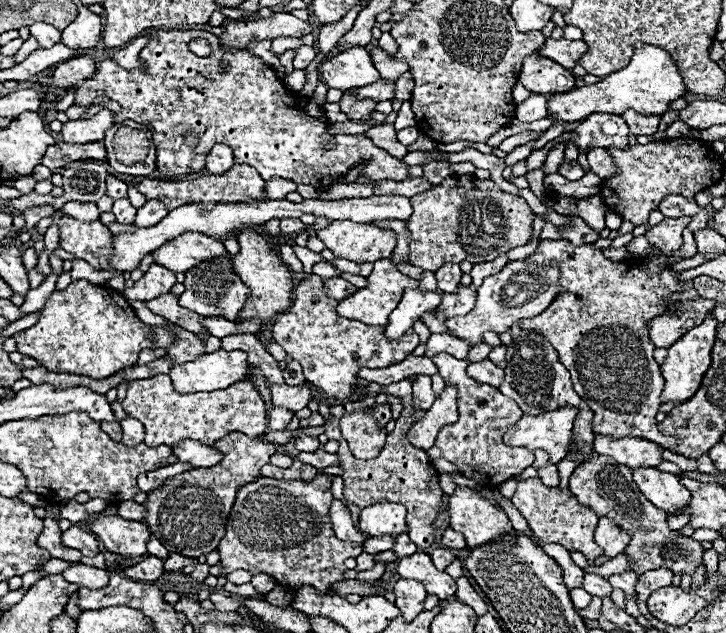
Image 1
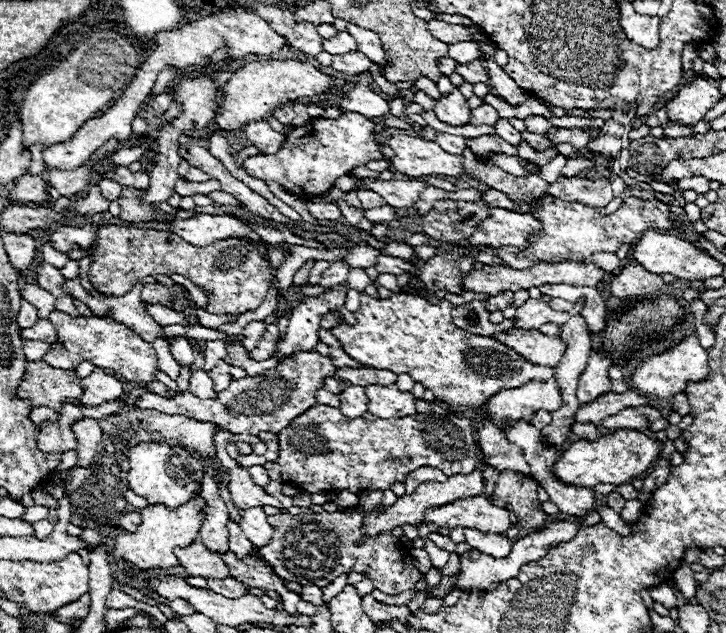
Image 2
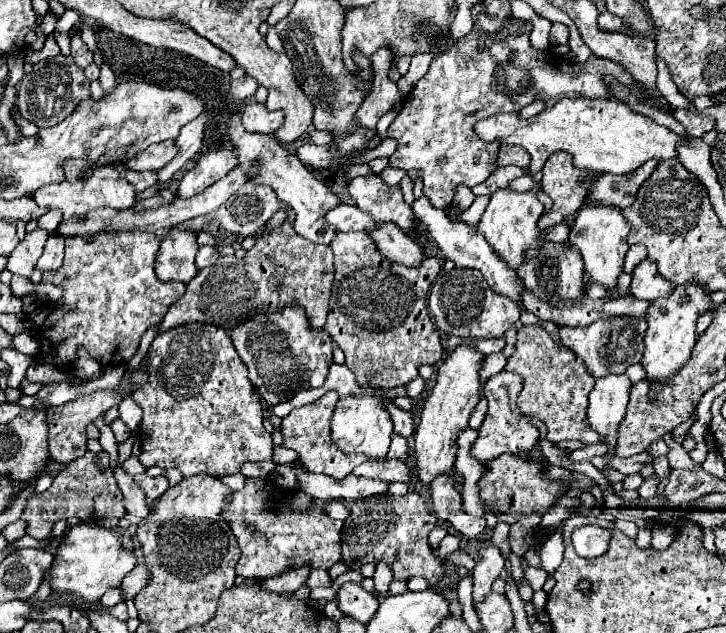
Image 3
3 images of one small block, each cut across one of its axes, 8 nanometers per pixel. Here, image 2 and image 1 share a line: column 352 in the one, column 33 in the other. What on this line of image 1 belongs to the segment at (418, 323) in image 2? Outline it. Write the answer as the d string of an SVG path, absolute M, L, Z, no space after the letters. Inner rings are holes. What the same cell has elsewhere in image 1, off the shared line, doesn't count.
M76 280L66 290L52 292L44 308L38 310L38 322L28 330L16 332L12 338L16 340L16 352L38 360L40 366L52 372L68 372L94 380L108 378L136 364L144 348L170 346L174 340L166 328L144 326L120 292L86 280ZM150 330L156 332L154 340L146 338Z

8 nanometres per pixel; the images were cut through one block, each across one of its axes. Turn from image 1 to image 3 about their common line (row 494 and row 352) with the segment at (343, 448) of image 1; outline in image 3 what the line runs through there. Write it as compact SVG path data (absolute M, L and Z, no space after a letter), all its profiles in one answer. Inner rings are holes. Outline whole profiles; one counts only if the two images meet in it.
M340 232L332 242L332 250L336 276L324 330L346 354L346 366L356 374L358 384L374 384L376 388L406 386L418 378L418 368L422 364L436 364L444 352L440 330L428 312L428 292L440 272L440 262L436 258L426 258L420 268L408 268L390 262L380 254L374 240L366 232Z

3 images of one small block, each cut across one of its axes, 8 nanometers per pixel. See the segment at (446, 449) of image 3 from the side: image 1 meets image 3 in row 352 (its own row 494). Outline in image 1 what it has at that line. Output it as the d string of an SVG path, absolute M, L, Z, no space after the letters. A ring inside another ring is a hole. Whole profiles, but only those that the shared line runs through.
M456 488L448 500L450 526L462 532L468 548L480 546L502 534L512 532L512 524L502 508L490 504L474 488Z

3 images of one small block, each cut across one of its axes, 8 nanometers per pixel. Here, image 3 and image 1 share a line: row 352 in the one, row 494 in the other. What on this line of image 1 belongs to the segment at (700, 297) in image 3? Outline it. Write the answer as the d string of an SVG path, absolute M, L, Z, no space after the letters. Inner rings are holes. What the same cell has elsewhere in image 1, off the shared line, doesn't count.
M636 468L634 482L642 494L660 510L676 514L680 508L688 506L692 494L680 484L680 478L658 468Z

